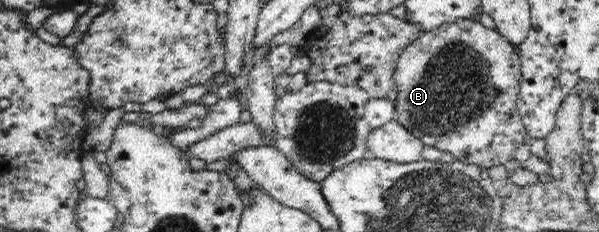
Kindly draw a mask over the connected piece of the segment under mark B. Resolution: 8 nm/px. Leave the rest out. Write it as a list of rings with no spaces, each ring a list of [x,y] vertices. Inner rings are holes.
[[[476,18],[442,23],[431,32],[422,33],[406,47],[396,63],[394,83],[398,89],[395,119],[406,127],[423,145],[451,152],[455,160],[484,168],[504,165],[514,159],[516,149],[524,144],[527,130],[517,109],[521,66],[517,49],[495,29],[484,26]]]

